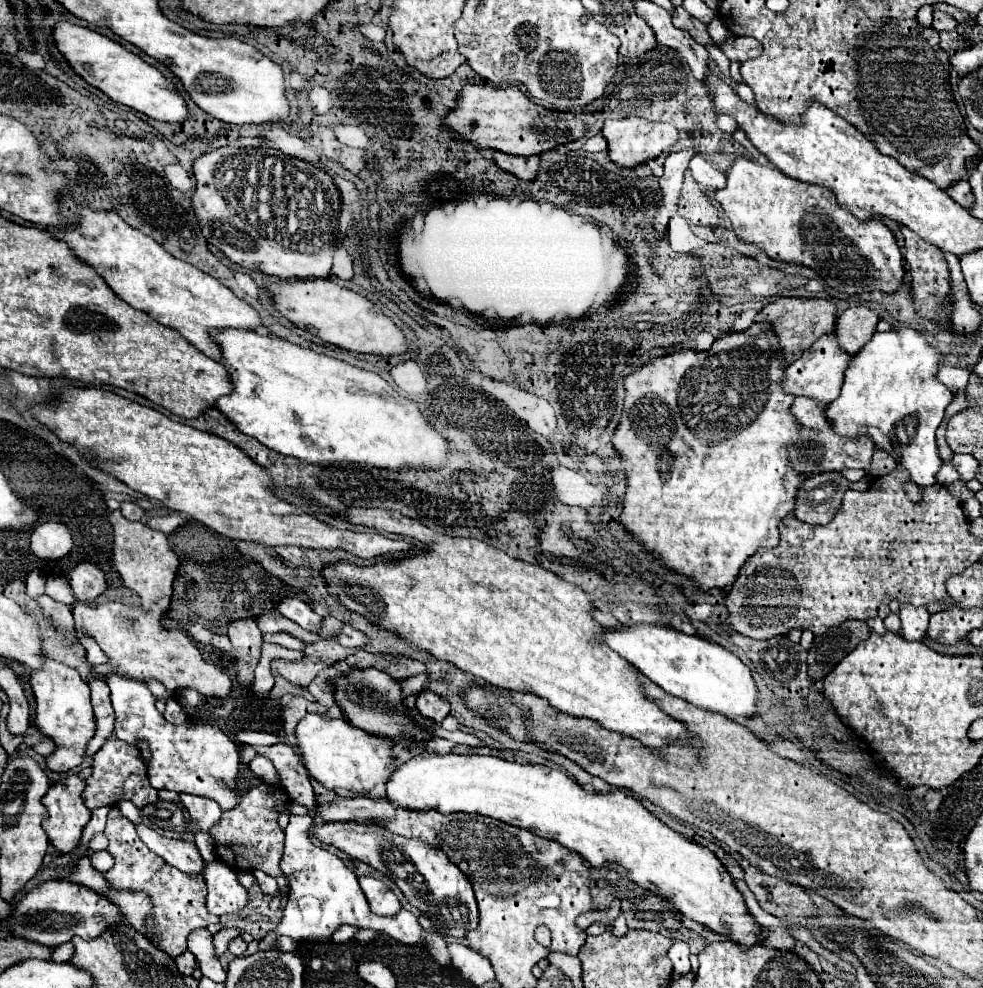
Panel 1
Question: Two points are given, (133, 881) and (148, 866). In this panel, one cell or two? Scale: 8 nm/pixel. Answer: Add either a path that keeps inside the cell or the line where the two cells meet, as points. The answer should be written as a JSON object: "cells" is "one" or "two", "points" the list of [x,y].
{"cells":"one","points":[[137,871]]}

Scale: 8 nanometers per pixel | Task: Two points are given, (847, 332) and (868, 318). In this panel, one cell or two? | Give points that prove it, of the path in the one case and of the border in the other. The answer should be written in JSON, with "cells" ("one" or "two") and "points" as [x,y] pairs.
{"cells":"one","points":[[856,323]]}

